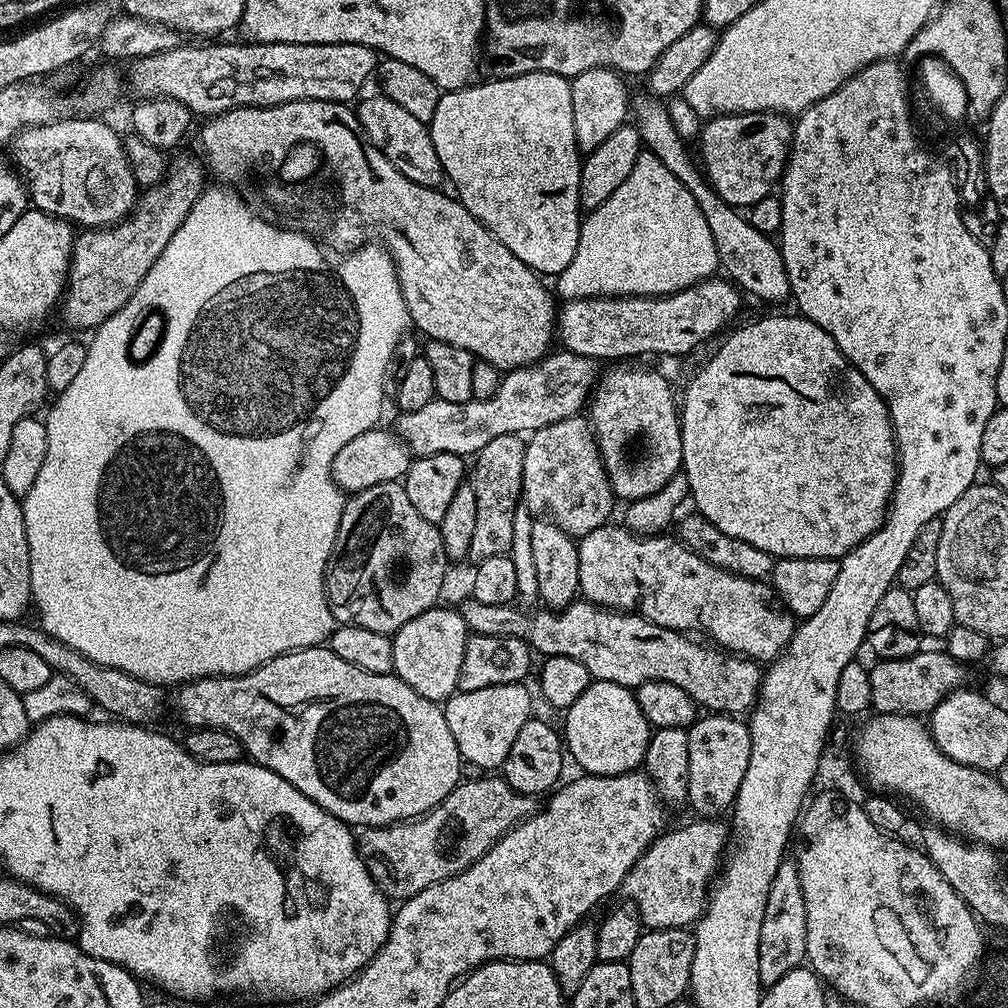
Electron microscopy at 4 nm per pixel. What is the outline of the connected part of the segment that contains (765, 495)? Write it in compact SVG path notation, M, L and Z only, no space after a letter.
M764 316L745 328L740 328L708 361L704 369L693 378L682 392L680 414L680 433L682 434L682 474L688 480L688 491L691 503L696 503L695 511L705 516L722 534L730 534L730 538L742 538L742 542L750 542L750 546L758 546L758 550L766 550L773 558L793 556L794 558L826 558L835 560L846 555L854 546L858 546L870 534L874 534L884 525L884 517L888 514L888 506L892 502L892 492L896 489L896 473L898 471L898 453L896 451L896 435L892 429L892 419L888 413L886 402L866 382L866 378L849 360L842 350L814 322L804 316Z

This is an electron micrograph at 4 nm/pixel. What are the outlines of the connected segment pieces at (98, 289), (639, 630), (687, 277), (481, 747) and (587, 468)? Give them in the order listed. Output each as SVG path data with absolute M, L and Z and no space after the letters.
M180 156L176 161L173 159L168 165L168 173L162 178L162 182L143 189L132 211L119 224L95 230L84 230L75 237L72 245L72 265L68 267L68 278L62 297L64 320L70 327L94 330L102 322L106 322L110 314L122 310L122 306L126 306L126 302L132 300L134 290L138 290L150 266L158 262L158 254L166 250L170 238L174 238L174 233L178 231L178 226L186 222L186 214L190 214L194 202L204 193L206 168L197 157L196 160L192 156Z
M471 598L465 600L464 605L459 605L458 611L464 617L469 633L477 636L524 640L539 655L541 652L541 657L544 658L569 656L574 658L574 662L582 662L582 666L586 666L586 670L591 674L593 680L614 682L618 686L633 690L646 682L665 680L674 686L682 686L682 690L686 690L686 694L690 694L690 698L697 706L712 714L744 714L755 708L757 700L760 699L762 668L757 661L739 654L729 654L727 651L716 646L709 646L707 643L704 645L699 644L696 640L688 640L692 638L685 633L658 626L642 615L602 608L583 598L573 600L563 610L536 611L517 608L515 603L489 606L487 602L478 602Z
M644 150L634 162L634 170L630 170L630 178L626 178L626 182L622 182L622 186L618 186L618 190L614 190L614 194L610 194L606 202L602 202L602 206L598 206L583 217L578 250L574 250L574 258L570 258L570 266L566 266L566 270L562 270L560 275L555 277L554 292L557 297L564 296L565 301L581 300L591 296L668 296L672 292L686 290L700 280L709 279L715 273L712 271L717 271L719 263L720 259L714 250L714 234L710 234L710 226L706 226L706 218L702 218L702 210L698 210L698 202L694 202L694 194L690 194L690 190L686 190L686 186L682 186L682 182L678 182L678 178L674 178L674 174L666 170L666 166L662 166L662 162L658 162L655 154Z
M521 682L486 686L486 690L457 690L443 701L446 726L450 726L454 742L458 742L461 761L474 763L484 770L496 770L503 765L510 746L514 746L514 738L518 738L518 730L534 716L534 696L528 693L528 686Z
M583 415L571 416L531 433L524 446L522 503L536 518L547 518L573 538L609 523L614 497L592 425Z

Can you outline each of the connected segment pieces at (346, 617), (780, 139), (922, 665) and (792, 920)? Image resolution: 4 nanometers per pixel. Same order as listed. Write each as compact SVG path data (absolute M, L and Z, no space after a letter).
M382 482L378 486L370 486L370 490L349 495L344 502L332 557L328 560L328 571L324 573L324 594L328 598L332 619L337 625L366 626L366 630L394 634L406 626L410 618L418 618L418 614L428 608L437 607L439 600L436 599L444 588L448 566L450 559L439 527L426 522L426 518L414 510L403 483Z
M773 110L714 116L700 132L698 160L702 171L714 191L734 208L747 210L758 198L766 198L783 177L792 150L794 124L778 113Z
M921 650L905 660L877 659L875 663L876 665L868 668L870 696L872 708L881 716L894 714L923 717L934 711L951 692L959 692L965 687L965 665L950 658L950 654L943 650L937 652Z
M785 860L778 871L767 894L766 911L762 918L758 948L758 974L761 987L778 982L790 970L801 967L807 959L806 950L806 904L802 893L801 876L795 861Z

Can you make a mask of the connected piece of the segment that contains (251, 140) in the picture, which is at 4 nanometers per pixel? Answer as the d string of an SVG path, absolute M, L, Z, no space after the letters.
M295 100L285 104L273 104L270 108L231 108L229 112L205 119L201 124L204 125L200 128L200 148L204 151L202 160L207 171L211 175L213 172L220 179L217 181L235 189L256 215L278 228L290 228L303 232L304 235L312 237L313 240L323 245L325 249L331 250L333 253L336 251L336 254L354 252L369 242L383 246L392 255L392 261L396 264L396 277L400 283L402 298L406 302L408 319L414 328L417 328L417 330L415 329L417 333L425 332L428 340L450 342L450 346L462 346L462 350L471 352L473 357L490 362L495 368L501 370L527 368L529 364L536 364L549 355L550 349L553 347L553 345L551 346L552 340L554 344L554 325L558 315L558 304L555 304L557 301L554 299L549 285L547 288L544 285L547 283L528 268L526 262L514 258L514 254L510 254L510 250L506 250L506 246L498 243L494 234L490 234L490 230L486 230L486 226L482 226L482 222L478 222L478 218L474 218L474 214L470 214L470 210L466 210L466 206L461 204L455 195L448 193L447 196L440 188L418 186L414 182L410 182L410 178L398 174L398 170L394 170L394 166L390 166L390 158L386 158L386 154L382 154L382 150L375 148L366 138L359 118L347 103L335 104L329 100Z

